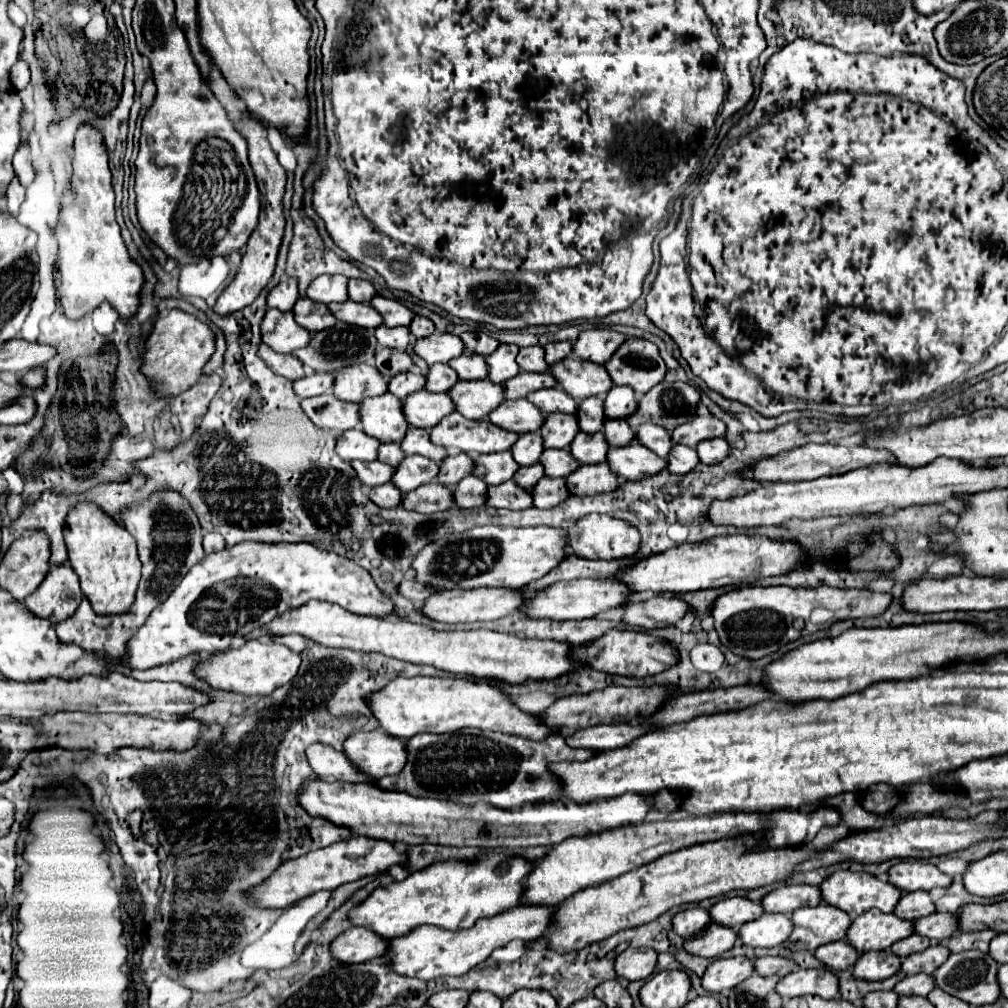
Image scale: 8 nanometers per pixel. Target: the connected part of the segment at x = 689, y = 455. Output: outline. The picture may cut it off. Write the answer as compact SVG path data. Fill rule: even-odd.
M674 444L672 454L668 454L666 462L668 462L668 466L666 466L668 472L672 472L672 474L688 474L700 460L698 460L698 454L696 454L694 448Z

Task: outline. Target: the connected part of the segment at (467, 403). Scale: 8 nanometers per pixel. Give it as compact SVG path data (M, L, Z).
M458 380L456 386L448 390L448 396L464 418L480 420L502 402L504 388L500 384L492 384L490 380Z

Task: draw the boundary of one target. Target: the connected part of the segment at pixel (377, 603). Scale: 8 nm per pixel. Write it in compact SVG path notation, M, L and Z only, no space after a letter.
M240 542L236 546L226 548L224 552L208 554L200 560L192 570L184 576L178 588L162 602L146 620L146 624L138 630L138 634L128 642L128 650L124 662L136 670L154 668L176 658L182 658L190 652L214 652L226 650L234 638L244 638L252 630L262 628L264 624L272 622L276 614L284 610L300 608L310 600L322 600L338 604L354 614L366 616L390 616L394 604L388 596L384 596L378 586L374 584L368 570L360 568L356 562L338 556L332 550L320 550L308 542Z

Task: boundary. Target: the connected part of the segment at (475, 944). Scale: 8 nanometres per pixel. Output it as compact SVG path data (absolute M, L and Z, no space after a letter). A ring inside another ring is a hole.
M520 904L492 918L482 918L468 930L450 932L436 926L418 926L416 930L410 930L404 936L390 938L384 958L392 972L408 978L434 980L440 976L464 976L470 968L484 962L494 948L506 946L510 940L518 938L530 942L540 938L544 930L548 930L550 918L552 918L552 910L546 910L544 906Z

